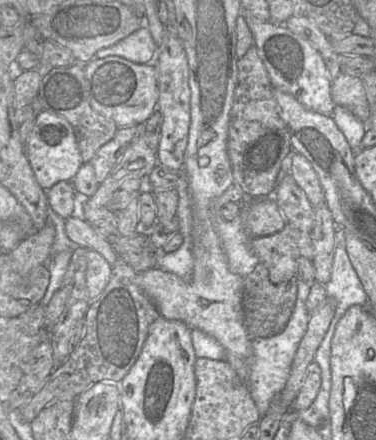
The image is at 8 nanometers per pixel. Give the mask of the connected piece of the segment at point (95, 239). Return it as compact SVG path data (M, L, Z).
M72 215L65 220L65 231L68 238L78 247L95 250L112 266L120 259L108 240L98 235L92 225L83 217Z

